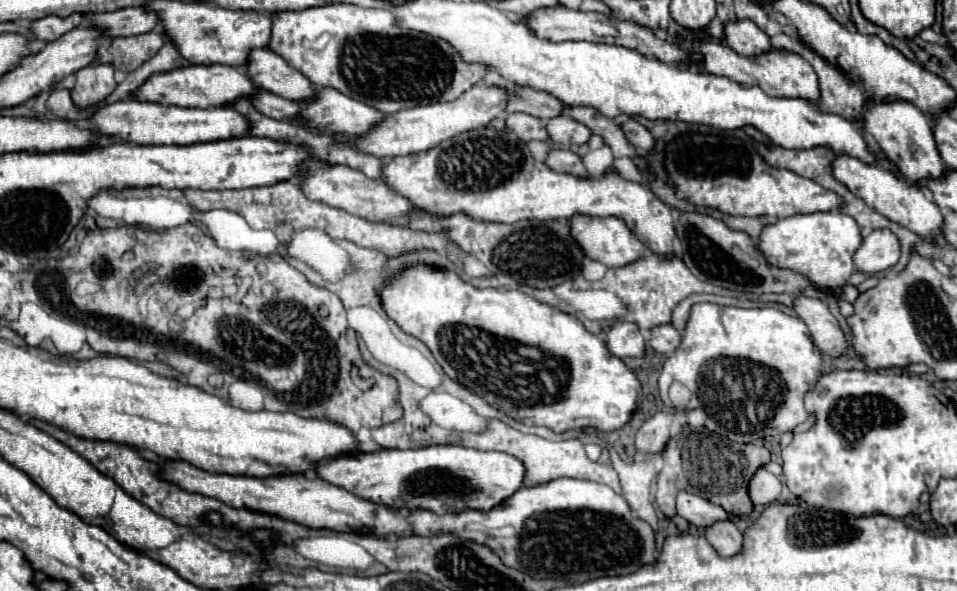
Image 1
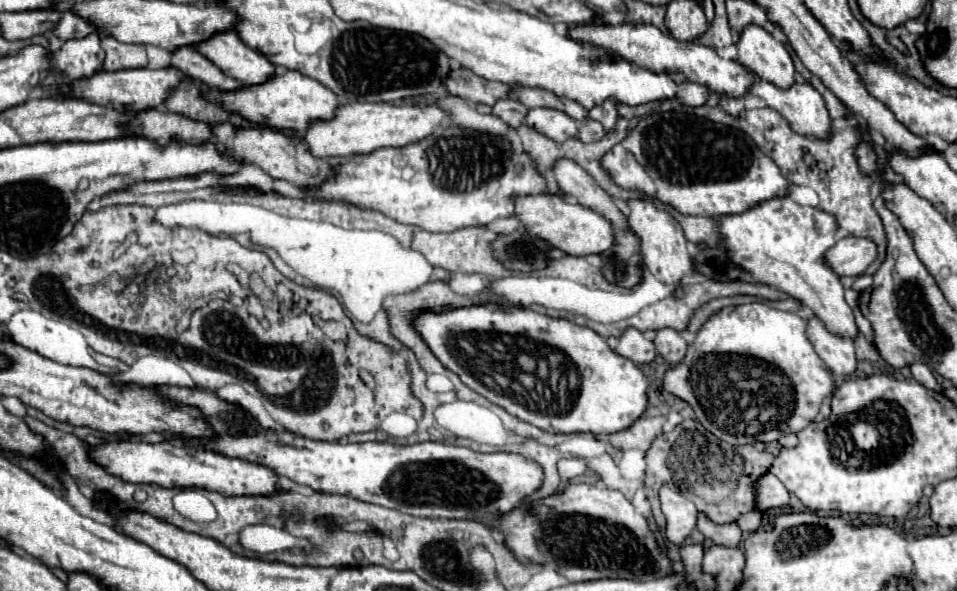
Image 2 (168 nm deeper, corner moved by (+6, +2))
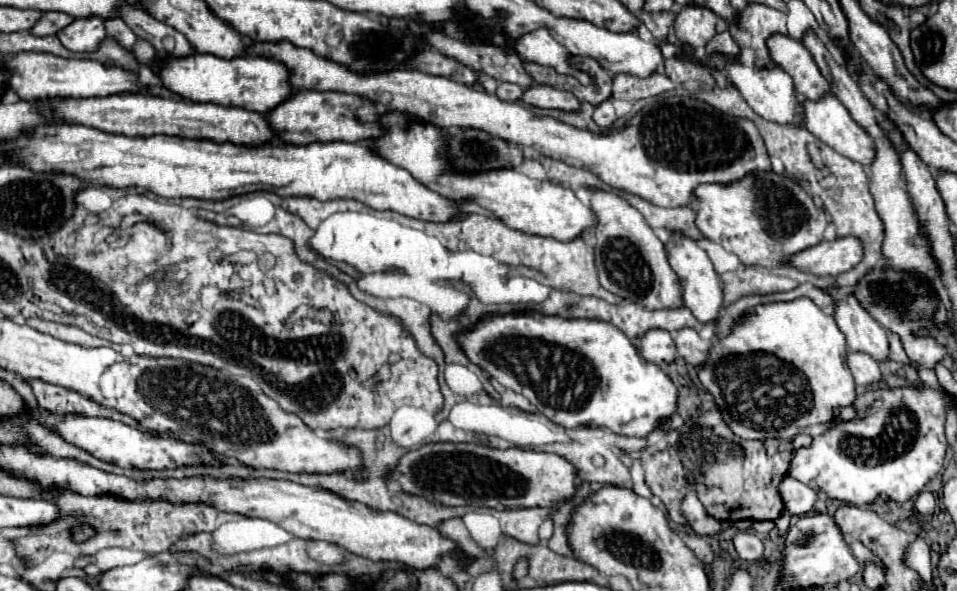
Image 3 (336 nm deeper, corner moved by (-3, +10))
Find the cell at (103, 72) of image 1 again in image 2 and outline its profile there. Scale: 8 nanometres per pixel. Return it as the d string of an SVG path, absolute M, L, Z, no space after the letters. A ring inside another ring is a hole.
M90 33L82 39L68 39L64 45L54 51L54 65L68 75L70 81L90 77L102 69L104 51L100 47L98 33Z

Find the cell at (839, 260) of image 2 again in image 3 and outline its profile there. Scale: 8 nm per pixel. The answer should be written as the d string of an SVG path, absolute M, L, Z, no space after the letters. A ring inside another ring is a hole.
M839 237L835 241L821 241L789 259L789 267L795 267L809 275L837 277L863 259L863 245L857 237Z

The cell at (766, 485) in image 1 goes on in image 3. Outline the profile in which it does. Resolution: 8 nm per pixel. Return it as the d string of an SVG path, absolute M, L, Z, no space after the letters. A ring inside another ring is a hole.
M789 475L781 481L779 493L781 493L781 499L791 515L809 513L813 509L815 499L817 499L817 493L811 487L807 487L805 483L801 483Z

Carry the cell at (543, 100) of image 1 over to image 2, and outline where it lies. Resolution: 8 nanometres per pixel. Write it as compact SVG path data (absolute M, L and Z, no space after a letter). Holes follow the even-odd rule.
M458 67L452 69L444 81L444 87L450 95L458 95L472 103L494 105L498 99L510 97L510 87L498 81L488 81L480 75L474 75L470 69Z

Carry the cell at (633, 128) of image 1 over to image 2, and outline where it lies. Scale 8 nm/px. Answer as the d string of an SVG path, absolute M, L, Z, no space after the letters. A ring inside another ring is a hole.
M612 97L596 107L592 107L588 111L588 119L594 119L594 121L600 121L604 125L606 131L614 129L614 123L618 119L618 111L616 111L616 101L612 101Z

